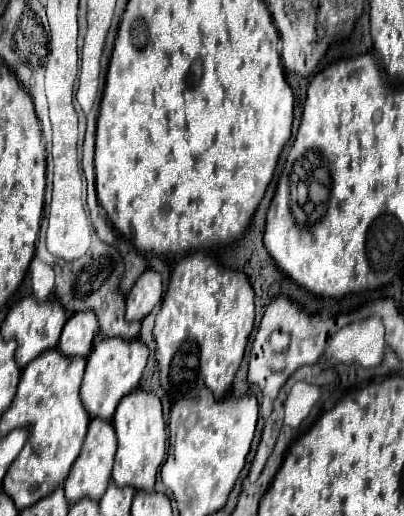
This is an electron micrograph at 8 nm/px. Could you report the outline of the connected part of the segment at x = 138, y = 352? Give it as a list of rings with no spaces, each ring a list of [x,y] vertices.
[[[99,338],[87,356],[87,368],[81,382],[81,400],[93,418],[109,420],[119,404],[119,400],[137,388],[143,368],[147,364],[149,350],[141,340],[123,338]]]

